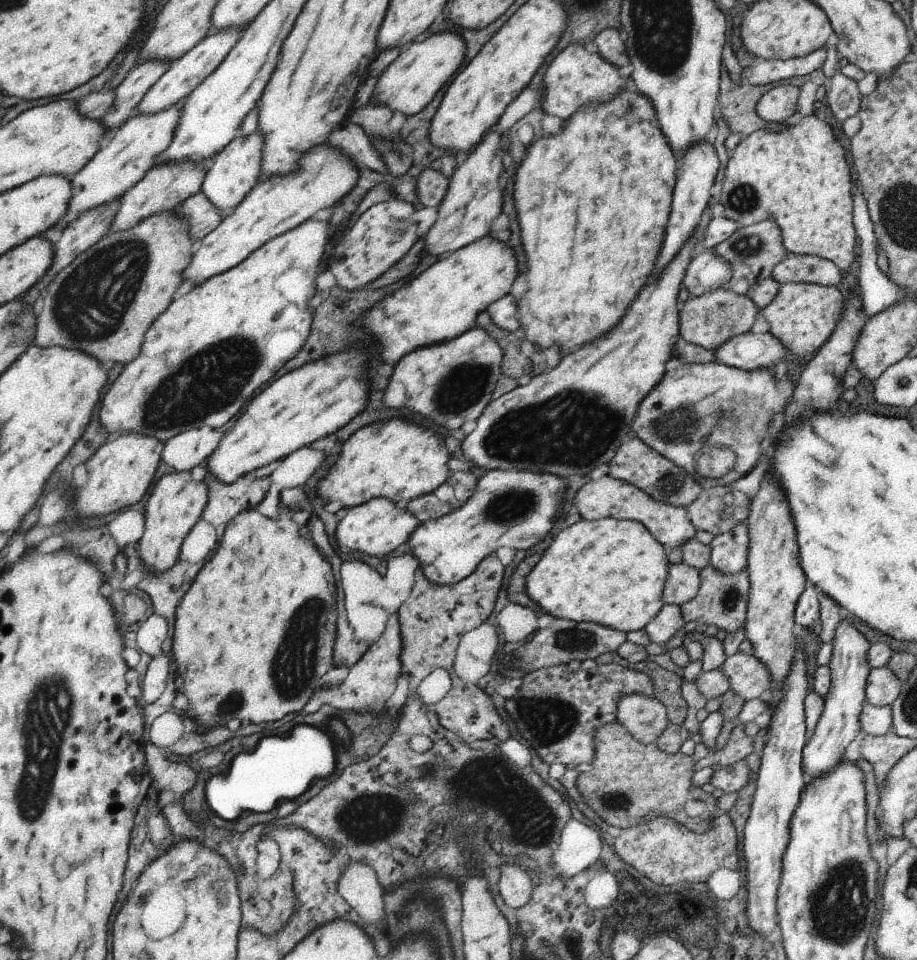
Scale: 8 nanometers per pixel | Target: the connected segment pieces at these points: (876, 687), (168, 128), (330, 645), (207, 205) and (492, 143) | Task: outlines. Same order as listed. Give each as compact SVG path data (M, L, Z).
M888 665L873 668L867 678L866 704L875 707L891 705L899 697L901 682Z
M183 104L170 105L159 113L130 116L124 124L110 132L103 149L79 172L70 177L75 187L75 196L71 198L71 209L52 229L61 231L68 223L78 218L85 210L97 207L122 195L138 184L151 168L157 158L173 141L180 117L183 117Z
M244 510L240 512L226 528L226 534L220 542L220 548L216 550L214 558L204 566L202 574L196 576L188 596L180 600L180 606L176 609L176 630L174 630L174 660L178 666L178 676L184 678L184 686L178 686L177 691L184 694L190 700L186 709L188 716L192 717L197 724L197 731L201 733L202 728L210 728L216 724L226 724L234 718L238 720L250 720L250 722L276 722L286 716L298 714L307 702L321 686L321 678L329 671L334 662L334 650L336 638L336 580L332 574L330 562L324 560L316 544L310 536L300 536L300 524L292 520L294 510L282 510L278 518L266 518L258 510Z
M202 190L188 197L174 212L187 220L191 236L196 241L210 234L226 218Z
M494 128L482 140L484 142L474 146L474 150L450 177L445 197L439 204L439 217L425 235L423 249L427 249L433 256L454 253L455 250L490 234L490 223L502 210L500 174L504 170L502 158L506 154L506 148L500 144L500 134Z

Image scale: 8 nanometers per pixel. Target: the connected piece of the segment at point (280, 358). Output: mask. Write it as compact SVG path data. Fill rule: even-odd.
M312 218L304 222L304 226L296 226L296 230L268 241L239 265L194 286L190 292L172 301L170 308L148 329L144 350L136 360L126 364L120 378L104 396L100 412L102 424L110 432L124 428L128 432L146 432L160 440L168 440L174 434L198 426L220 428L236 416L254 392L306 344L314 324L310 300L316 294L318 266L330 230L330 222Z

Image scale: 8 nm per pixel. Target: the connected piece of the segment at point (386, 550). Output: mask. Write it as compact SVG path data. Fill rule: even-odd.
M376 498L348 512L348 516L338 524L336 536L338 536L338 544L342 548L348 548L350 554L362 552L370 556L384 557L394 552L398 546L410 542L412 534L421 524L422 522L406 506L398 506L388 498Z

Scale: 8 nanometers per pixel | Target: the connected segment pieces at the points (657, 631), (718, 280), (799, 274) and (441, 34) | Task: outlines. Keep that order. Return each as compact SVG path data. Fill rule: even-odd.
M664 605L662 610L643 628L652 642L659 645L676 635L688 622L682 616L681 605Z
M712 250L702 252L700 255L695 256L686 267L682 284L683 290L687 290L692 297L699 297L707 292L712 292L722 287L726 288L731 281L732 271L730 263Z
M790 253L773 268L771 277L781 285L784 283L816 283L837 286L842 273L831 260L814 255Z
M439 31L432 33L422 42L412 42L382 72L374 92L376 102L389 106L395 114L395 123L404 116L420 112L444 86L444 82L456 74L456 70L464 62L464 54L466 54L466 42L462 40L462 36L453 31Z

